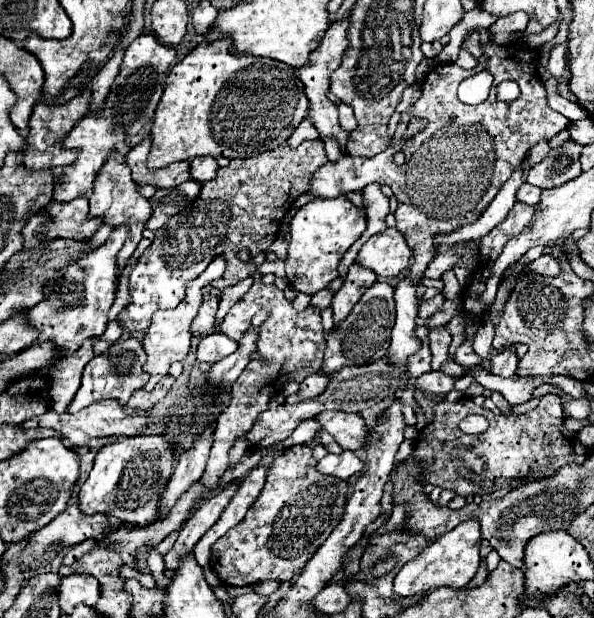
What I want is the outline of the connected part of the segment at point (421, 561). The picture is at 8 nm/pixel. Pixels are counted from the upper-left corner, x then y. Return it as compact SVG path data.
M467 520L455 526L451 532L437 538L435 544L427 546L415 560L409 560L393 582L393 592L399 598L411 598L415 594L423 594L431 588L463 588L477 572L479 568L479 544L481 544L481 532L477 520Z

